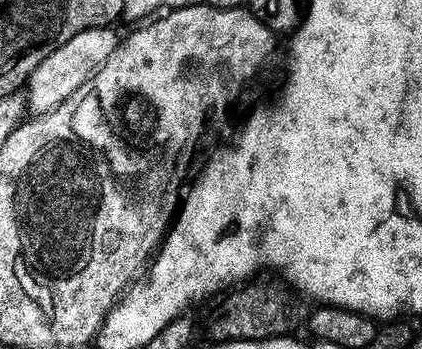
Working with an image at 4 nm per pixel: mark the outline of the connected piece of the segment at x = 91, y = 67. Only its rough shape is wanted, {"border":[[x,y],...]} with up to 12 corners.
{"border":[[89,29],[45,58],[27,83],[34,117],[89,82],[117,50],[114,29]]}

